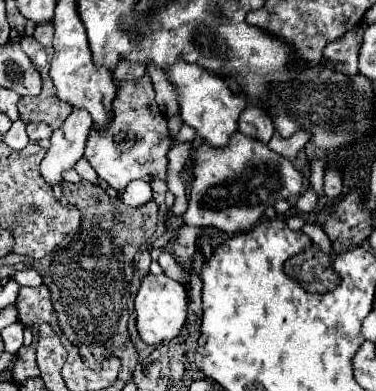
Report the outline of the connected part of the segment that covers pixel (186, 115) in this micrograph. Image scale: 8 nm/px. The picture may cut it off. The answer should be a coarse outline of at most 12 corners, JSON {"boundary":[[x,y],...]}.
{"boundary":[[178,60],[166,70],[180,116],[220,148],[246,102],[224,80]]}

